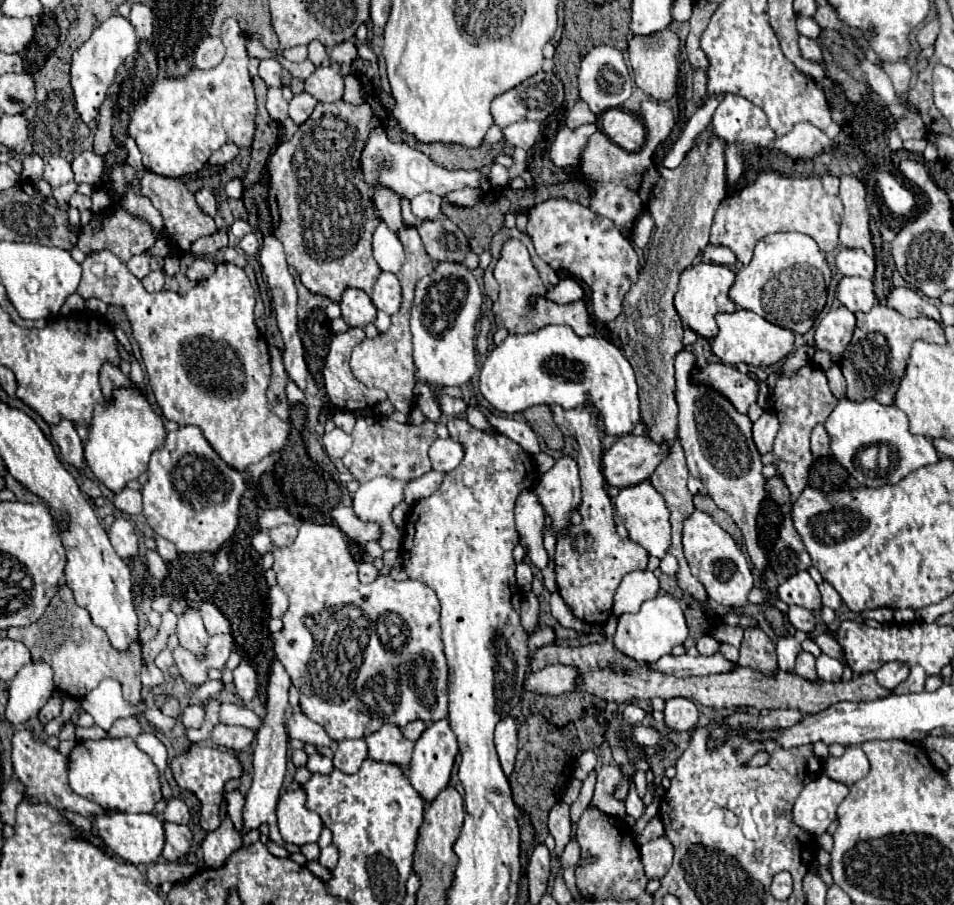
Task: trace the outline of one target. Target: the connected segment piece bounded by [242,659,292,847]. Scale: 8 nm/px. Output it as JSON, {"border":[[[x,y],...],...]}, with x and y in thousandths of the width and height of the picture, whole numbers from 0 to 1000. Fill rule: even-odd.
{"border":[[[287,728],[283,737],[283,748],[279,755],[279,790],[275,794],[275,801],[268,810],[268,823],[266,823],[266,861],[264,870],[258,878],[258,887],[254,894],[254,923],[258,923],[264,916],[270,916],[275,909],[283,912],[283,927],[289,929],[291,934],[300,936],[296,929],[291,914],[289,914],[289,887],[294,881],[298,854],[300,854],[300,830],[302,830],[302,810],[298,801],[298,786],[302,781],[302,759],[304,759],[304,748],[298,739],[298,735]]]}

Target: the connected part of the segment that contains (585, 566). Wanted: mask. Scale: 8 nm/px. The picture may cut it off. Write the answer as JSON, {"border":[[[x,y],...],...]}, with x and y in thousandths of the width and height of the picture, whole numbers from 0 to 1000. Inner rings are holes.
{"border":[[[618,443],[614,448],[606,448],[606,452],[589,452],[587,448],[577,448],[579,459],[587,476],[602,487],[604,509],[608,516],[610,531],[610,556],[606,567],[610,569],[608,580],[595,580],[589,591],[583,596],[583,644],[589,662],[600,671],[600,675],[616,688],[633,691],[642,677],[642,657],[652,642],[652,638],[667,629],[677,629],[679,611],[673,602],[650,596],[644,580],[644,560],[633,540],[633,527],[629,520],[629,478],[627,478],[627,456]]]}

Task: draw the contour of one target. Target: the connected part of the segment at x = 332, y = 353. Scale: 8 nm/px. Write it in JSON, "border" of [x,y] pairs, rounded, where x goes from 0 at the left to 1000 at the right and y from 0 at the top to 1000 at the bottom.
{"border":[[[369,361],[363,368],[354,368],[346,377],[346,386],[344,386],[344,394],[342,394],[342,403],[338,408],[338,414],[340,414],[340,428],[342,428],[344,441],[356,452],[373,454],[373,452],[384,452],[384,450],[390,450],[398,443],[405,443],[405,434],[400,430],[386,430],[367,410],[367,403],[365,403],[367,390],[379,377],[382,377],[382,364],[377,364],[377,361]]]}

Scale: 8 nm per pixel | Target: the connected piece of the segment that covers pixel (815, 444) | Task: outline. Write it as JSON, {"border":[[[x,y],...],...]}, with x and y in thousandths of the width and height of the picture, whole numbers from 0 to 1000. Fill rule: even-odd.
{"border":[[[862,467],[855,470],[853,476],[851,476],[851,501],[855,505],[862,505],[862,503],[870,501],[870,483],[868,483],[866,472]]]}

